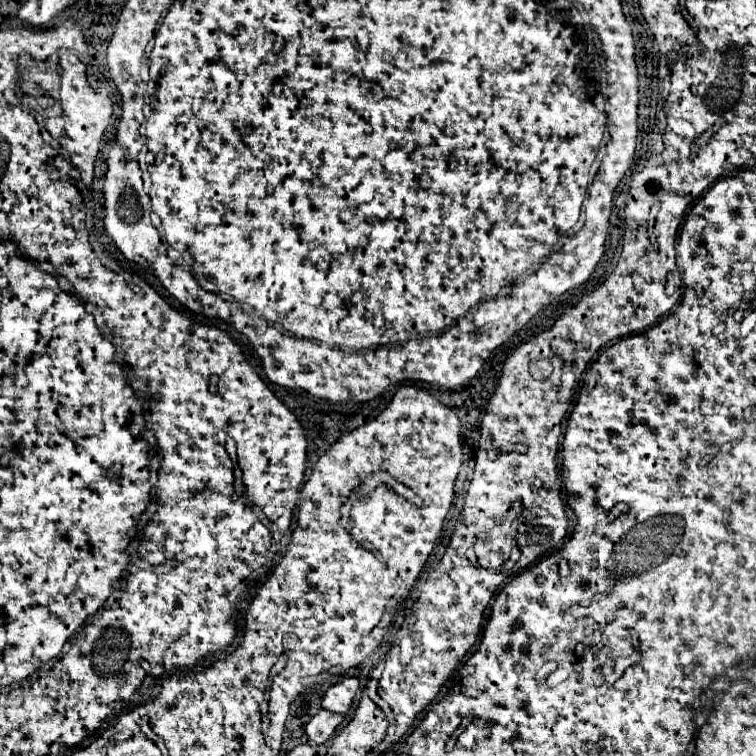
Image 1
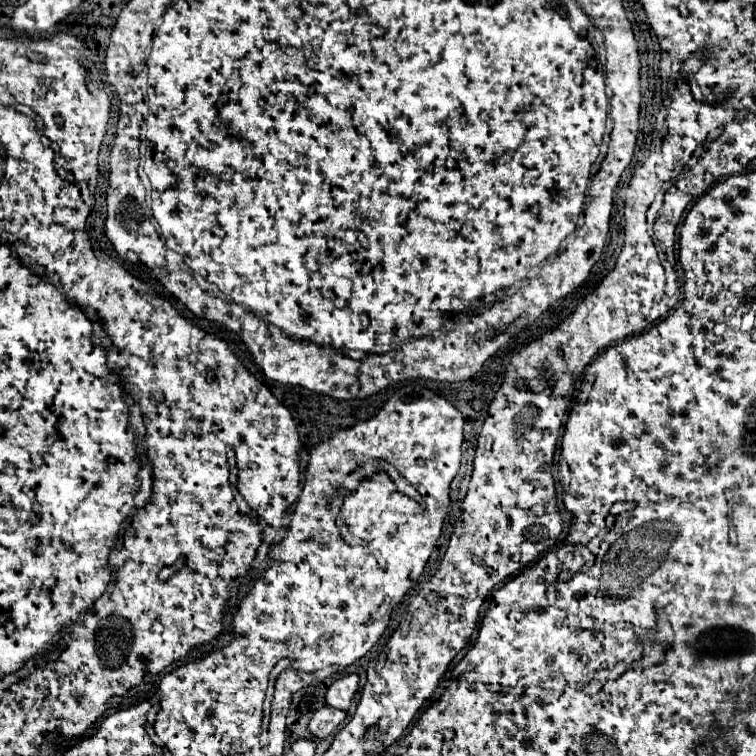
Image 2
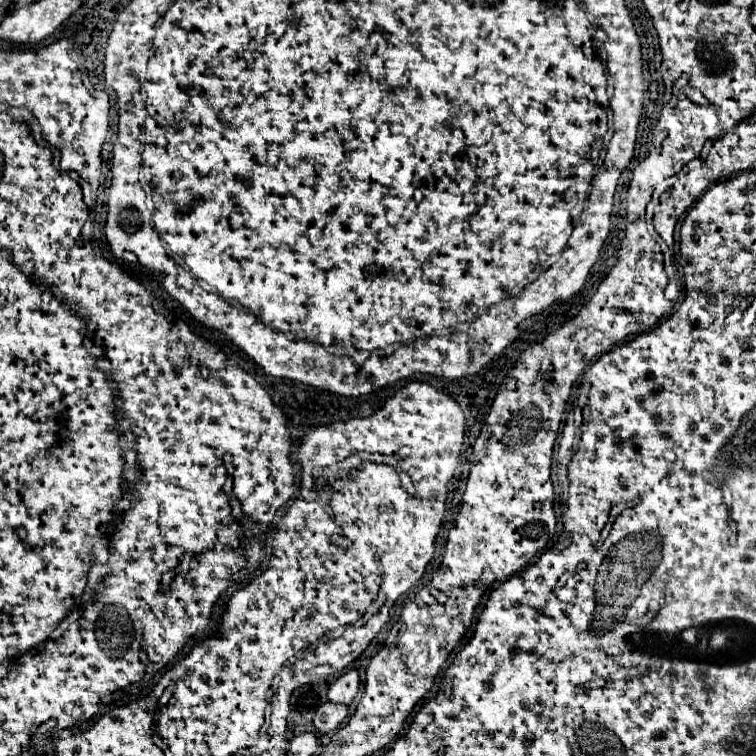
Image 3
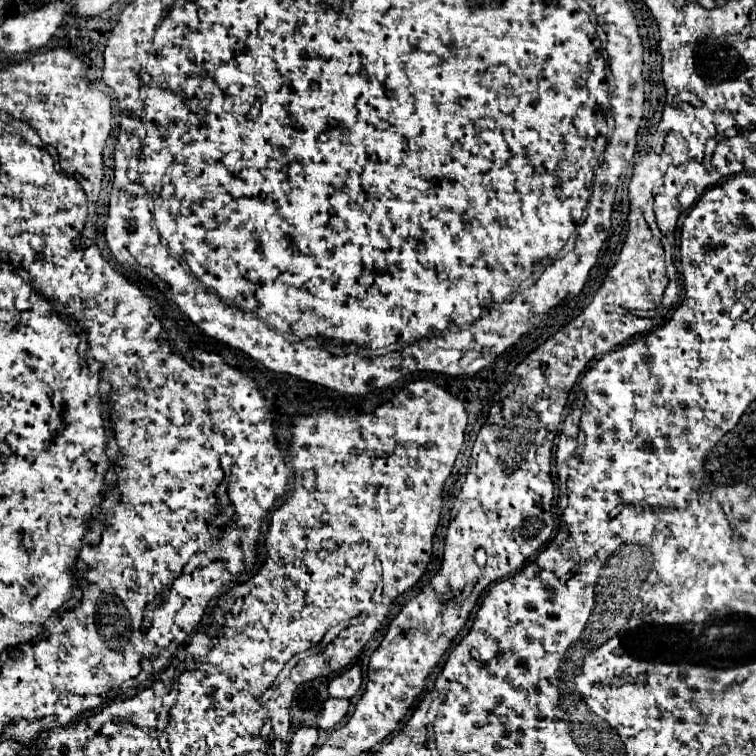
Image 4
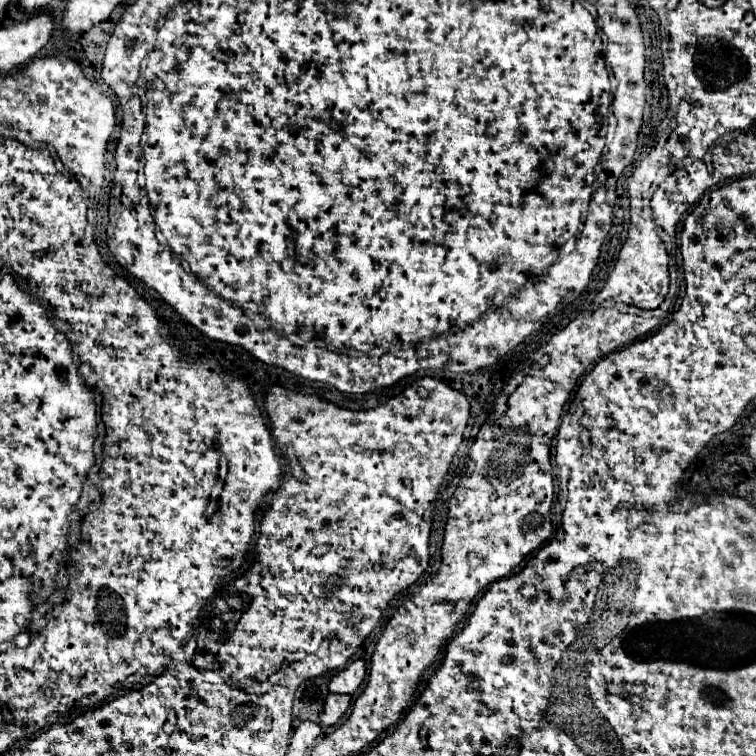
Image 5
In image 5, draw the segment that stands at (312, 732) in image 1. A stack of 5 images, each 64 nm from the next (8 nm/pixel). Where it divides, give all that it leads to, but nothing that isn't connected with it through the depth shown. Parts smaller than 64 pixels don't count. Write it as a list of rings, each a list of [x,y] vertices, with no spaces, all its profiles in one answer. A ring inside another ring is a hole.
[[[328,694],[326,702],[324,702],[324,710],[320,714],[320,722],[324,726],[338,724],[350,706],[350,700],[352,700],[350,694]]]

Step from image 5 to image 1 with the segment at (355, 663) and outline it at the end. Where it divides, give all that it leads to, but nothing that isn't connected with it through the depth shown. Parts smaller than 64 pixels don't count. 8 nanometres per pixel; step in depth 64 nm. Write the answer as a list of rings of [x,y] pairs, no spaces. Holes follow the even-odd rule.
[[[342,678],[338,684],[328,688],[328,692],[322,698],[322,708],[346,714],[352,706],[356,690],[358,690],[358,678]]]

